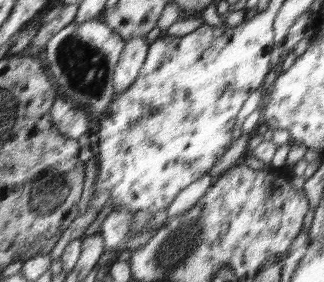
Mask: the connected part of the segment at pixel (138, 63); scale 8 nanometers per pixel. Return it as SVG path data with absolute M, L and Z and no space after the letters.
M133 36L130 40L124 40L124 46L113 72L113 87L115 96L126 92L129 86L136 80L139 70L145 61L150 45L146 36Z

